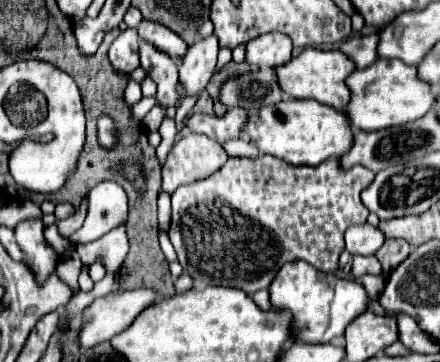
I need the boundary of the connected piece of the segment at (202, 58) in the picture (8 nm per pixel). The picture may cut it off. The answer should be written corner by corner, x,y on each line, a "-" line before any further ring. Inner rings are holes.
214,36
194,42
188,48
188,52
180,64
180,82
188,96
200,94
206,88
206,84
216,68
218,50
220,50
220,44
218,44
218,38
214,38

